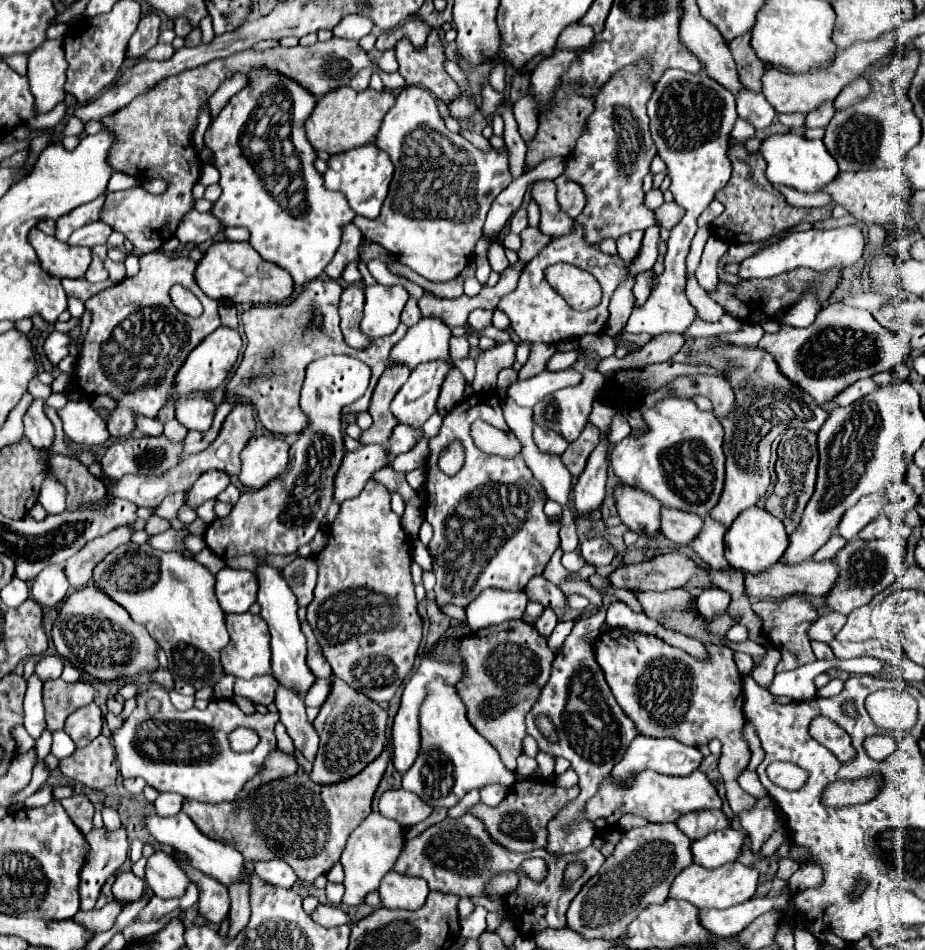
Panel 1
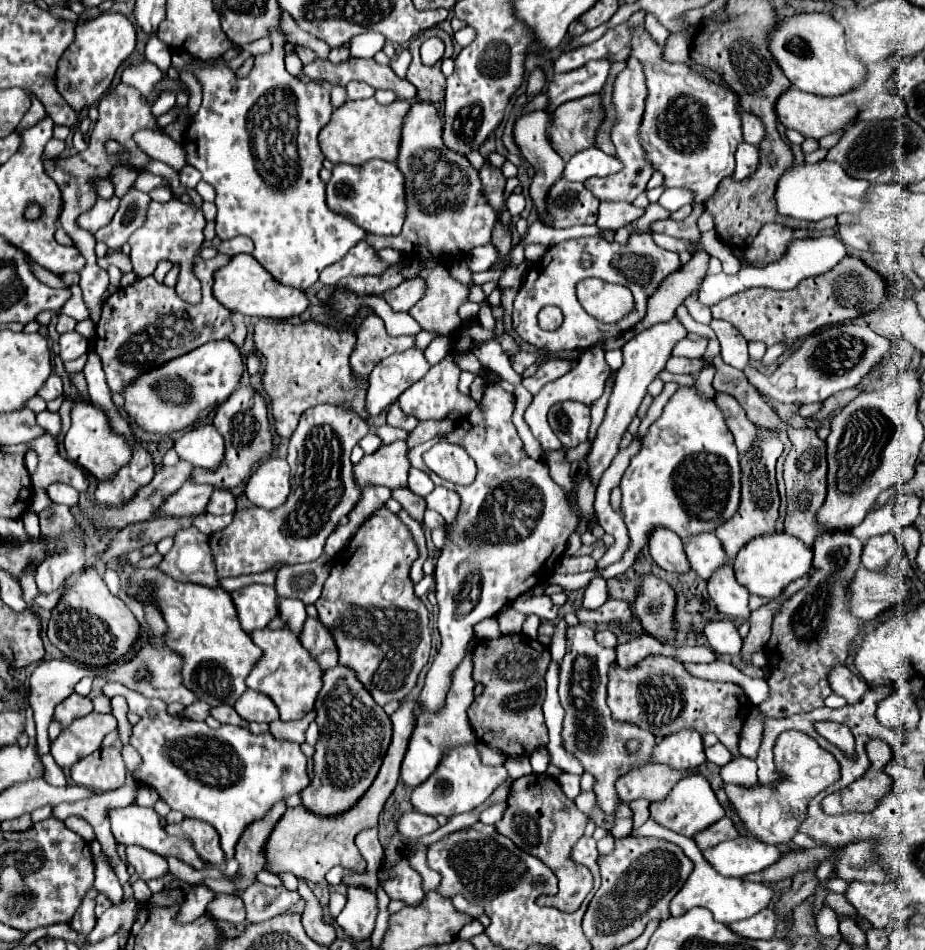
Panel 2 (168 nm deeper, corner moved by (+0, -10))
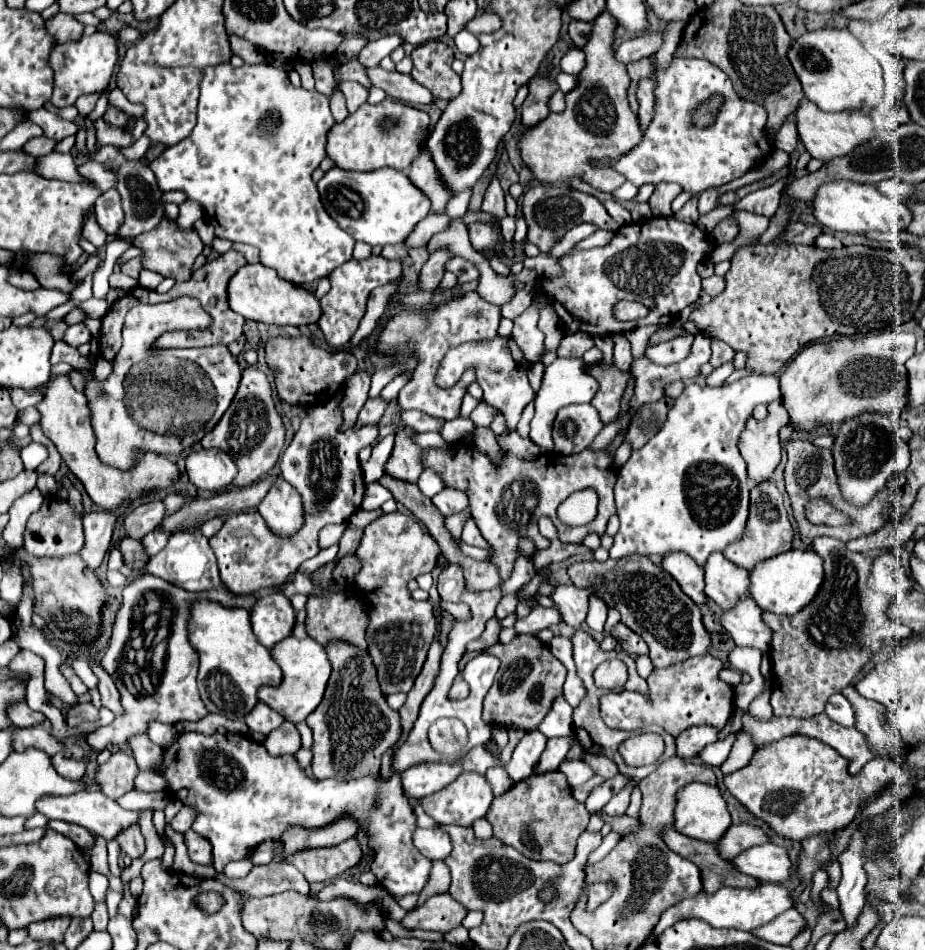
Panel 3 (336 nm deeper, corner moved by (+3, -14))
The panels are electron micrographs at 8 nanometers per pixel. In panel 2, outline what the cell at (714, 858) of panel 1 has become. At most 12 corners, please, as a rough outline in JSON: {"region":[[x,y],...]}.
{"region":[[735,838],[703,856],[723,876],[743,878],[771,866],[781,850]]}

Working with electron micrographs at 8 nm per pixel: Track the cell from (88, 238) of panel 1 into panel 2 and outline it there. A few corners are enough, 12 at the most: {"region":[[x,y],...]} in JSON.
{"region":[[137,188],[121,198],[111,224],[93,234],[119,250],[145,222],[151,198]]}

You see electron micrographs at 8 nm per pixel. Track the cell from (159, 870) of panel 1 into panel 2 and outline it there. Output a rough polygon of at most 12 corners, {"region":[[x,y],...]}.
{"region":[[127,846],[127,862],[141,880],[163,878],[167,860],[141,846]]}

